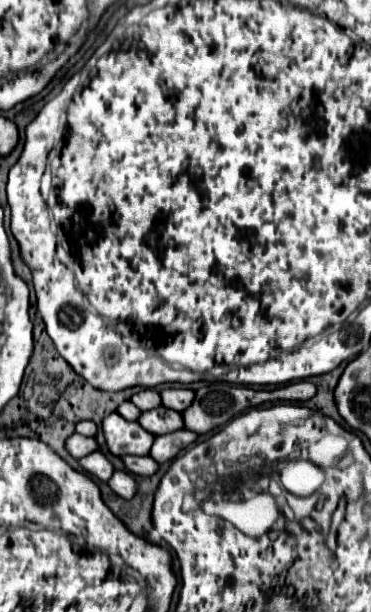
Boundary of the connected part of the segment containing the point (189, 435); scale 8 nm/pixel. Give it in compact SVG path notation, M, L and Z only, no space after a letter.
M178 430L178 432L172 432L172 434L164 434L164 436L156 436L154 440L154 446L150 450L150 456L164 464L168 460L174 460L186 446L190 446L194 440L198 438L196 432L192 430Z

